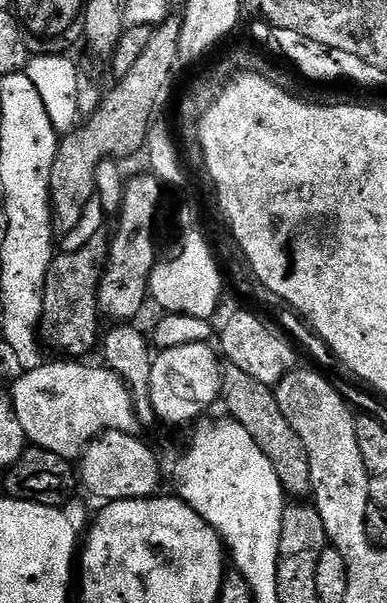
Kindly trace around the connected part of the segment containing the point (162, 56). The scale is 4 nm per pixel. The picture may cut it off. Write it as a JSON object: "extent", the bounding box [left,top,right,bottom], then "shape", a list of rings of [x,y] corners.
{"extent":[50,18,181,233],"shape":[[[171,18],[157,25],[152,42],[148,42],[144,54],[140,54],[132,70],[128,70],[128,74],[117,81],[118,85],[103,95],[99,110],[59,143],[50,179],[50,206],[54,226],[59,233],[72,231],[81,222],[90,199],[95,199],[96,172],[102,162],[130,156],[133,152],[141,153],[145,149],[146,139],[155,127],[154,119],[158,111],[170,100],[170,91],[174,88],[174,71],[180,68],[178,55],[181,24],[181,19]]]}

